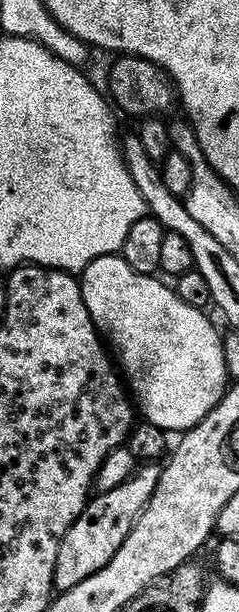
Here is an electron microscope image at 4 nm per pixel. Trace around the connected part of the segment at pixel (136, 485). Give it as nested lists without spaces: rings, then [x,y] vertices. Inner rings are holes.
[[[147,461],[139,465],[134,471],[134,477],[124,484],[116,484],[116,488],[103,490],[91,497],[78,519],[60,540],[60,552],[56,552],[55,591],[76,588],[80,580],[88,580],[92,572],[100,572],[100,568],[104,568],[104,564],[116,556],[116,548],[128,540],[128,532],[132,532],[140,512],[148,504],[152,492],[156,492],[161,471],[162,466],[157,461]]]

